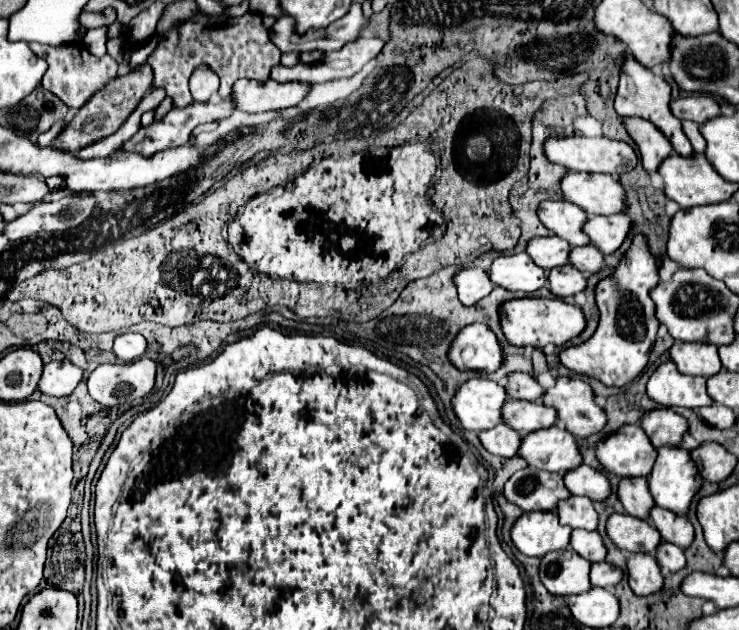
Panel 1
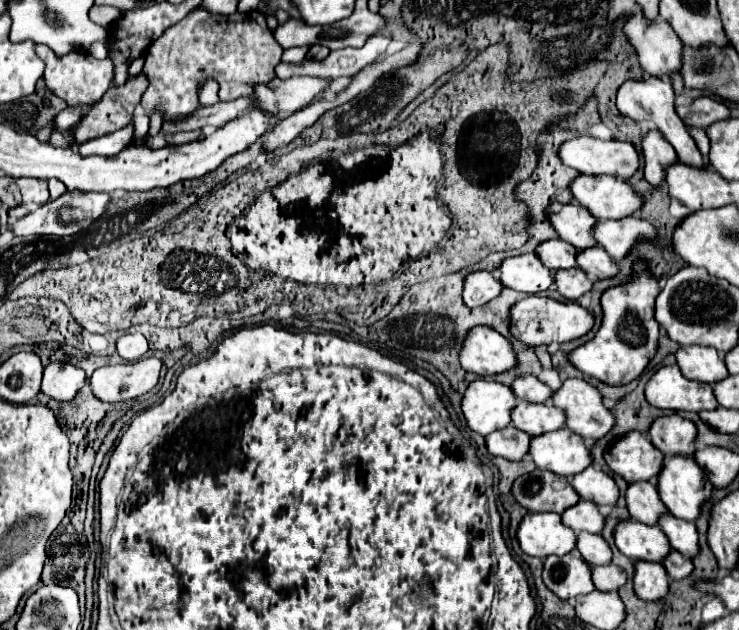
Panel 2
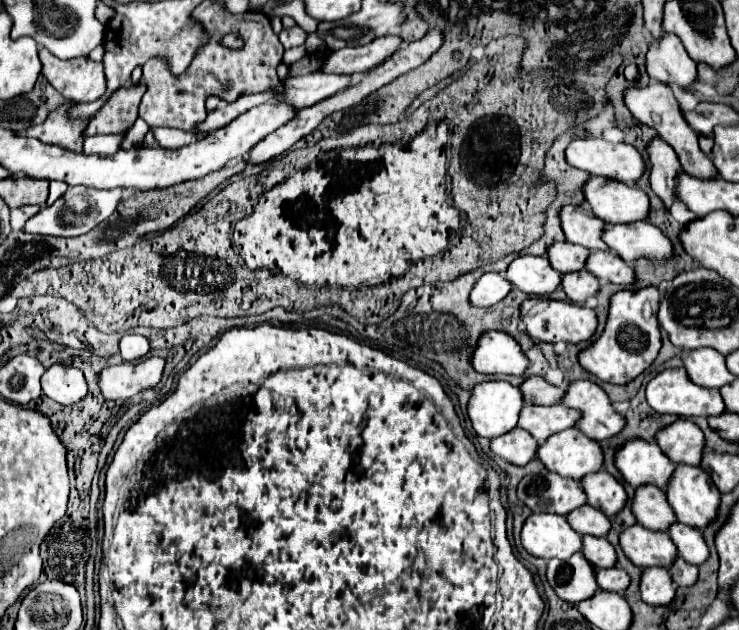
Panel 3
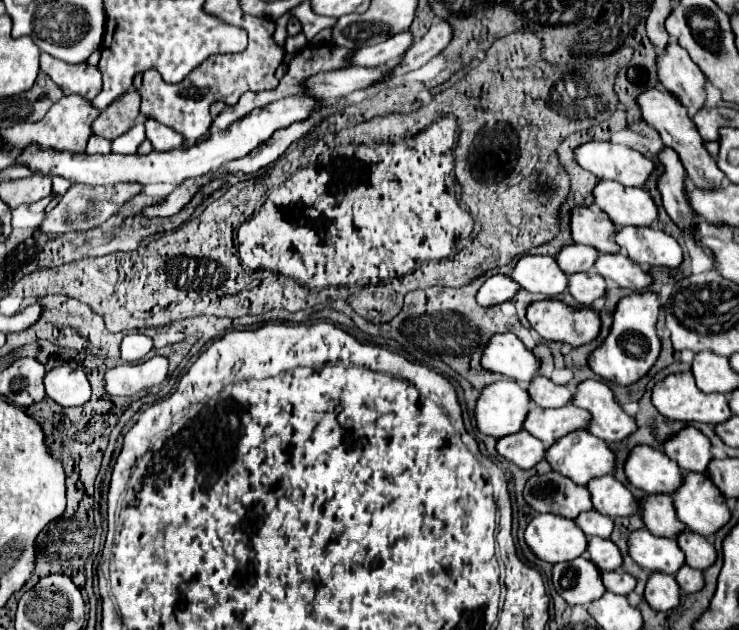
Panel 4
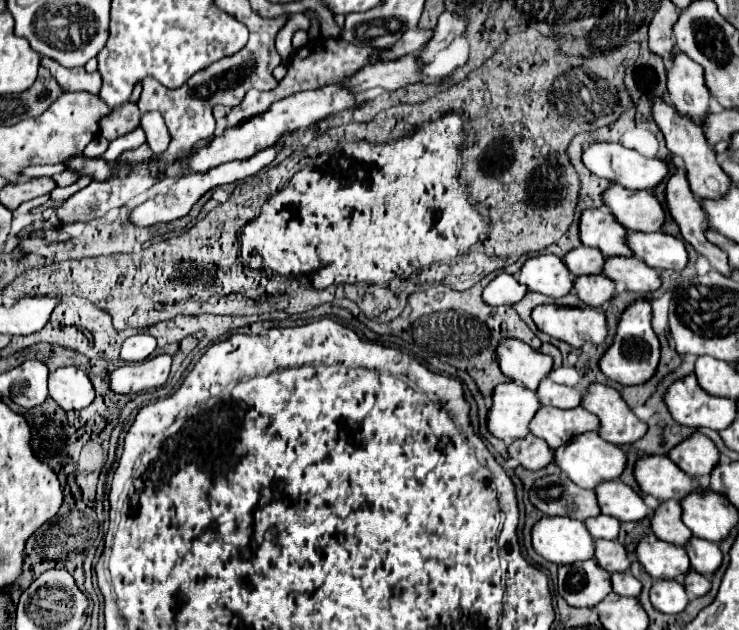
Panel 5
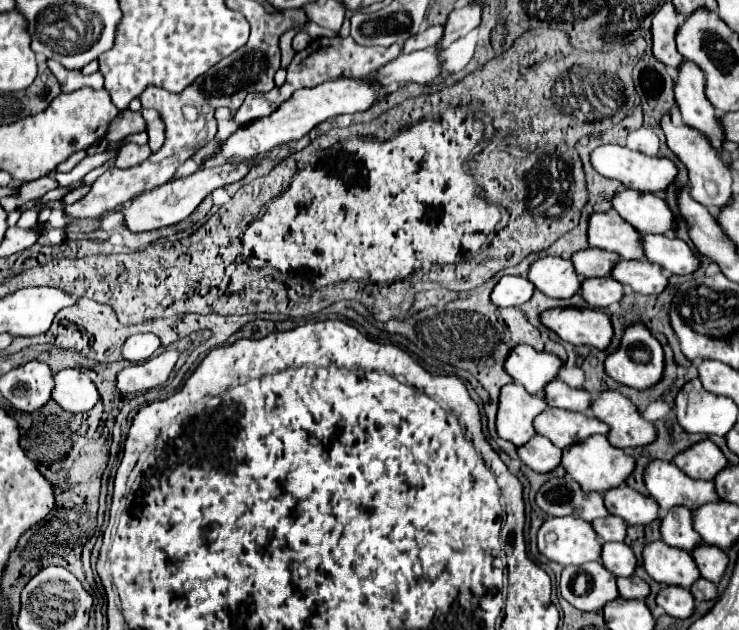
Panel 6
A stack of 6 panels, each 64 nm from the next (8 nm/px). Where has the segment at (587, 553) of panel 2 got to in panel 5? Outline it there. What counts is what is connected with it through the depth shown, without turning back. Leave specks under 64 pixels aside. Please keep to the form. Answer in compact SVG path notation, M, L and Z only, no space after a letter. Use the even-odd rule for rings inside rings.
M596 540L596 560L610 574L626 572L630 568L630 558L626 554L626 546L610 540Z

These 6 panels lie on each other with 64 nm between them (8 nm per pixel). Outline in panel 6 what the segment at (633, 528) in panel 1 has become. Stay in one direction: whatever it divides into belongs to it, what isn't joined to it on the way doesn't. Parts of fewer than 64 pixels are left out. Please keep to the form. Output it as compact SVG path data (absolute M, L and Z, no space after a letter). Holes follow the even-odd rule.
M650 542L642 556L646 572L660 584L690 588L700 578L696 562L680 548L672 548L664 542Z

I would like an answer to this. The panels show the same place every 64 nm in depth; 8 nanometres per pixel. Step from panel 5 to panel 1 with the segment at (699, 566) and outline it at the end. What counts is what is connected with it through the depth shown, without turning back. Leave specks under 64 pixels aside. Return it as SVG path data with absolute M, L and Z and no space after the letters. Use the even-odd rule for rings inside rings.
M660 506L652 508L650 516L652 516L652 524L658 528L658 532L664 536L666 542L672 542L682 550L686 550L692 544L694 528L686 516L676 516L674 512L668 512Z

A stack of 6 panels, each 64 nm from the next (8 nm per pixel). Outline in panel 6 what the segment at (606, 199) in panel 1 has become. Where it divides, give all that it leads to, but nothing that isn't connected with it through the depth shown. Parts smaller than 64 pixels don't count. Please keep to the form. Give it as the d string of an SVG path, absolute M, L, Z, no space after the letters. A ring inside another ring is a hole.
M620 190L616 194L614 210L638 228L640 234L666 234L678 228L678 218L662 200L652 192L636 192L636 190Z

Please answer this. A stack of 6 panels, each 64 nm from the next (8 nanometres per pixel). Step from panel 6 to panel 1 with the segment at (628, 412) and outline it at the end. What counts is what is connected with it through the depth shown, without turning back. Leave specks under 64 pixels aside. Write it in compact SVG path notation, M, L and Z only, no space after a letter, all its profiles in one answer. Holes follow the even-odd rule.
M558 378L556 386L546 390L544 404L556 408L558 422L578 438L588 438L592 434L598 434L608 420L606 412L594 402L594 390L584 380L578 380L578 378Z

